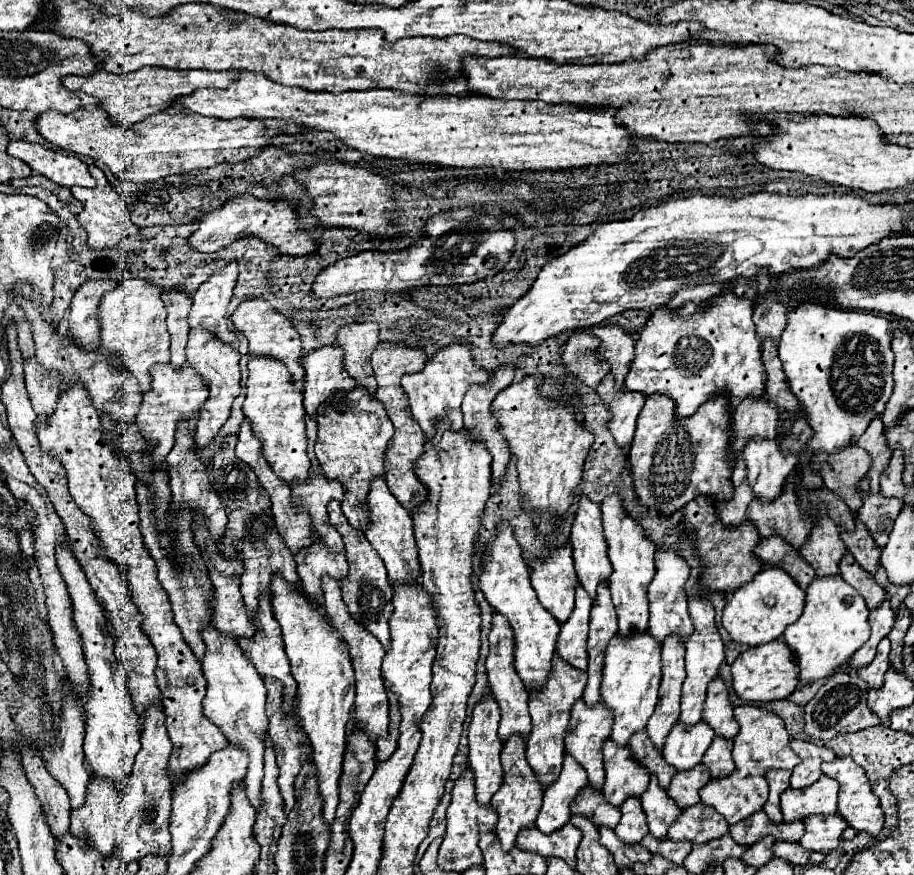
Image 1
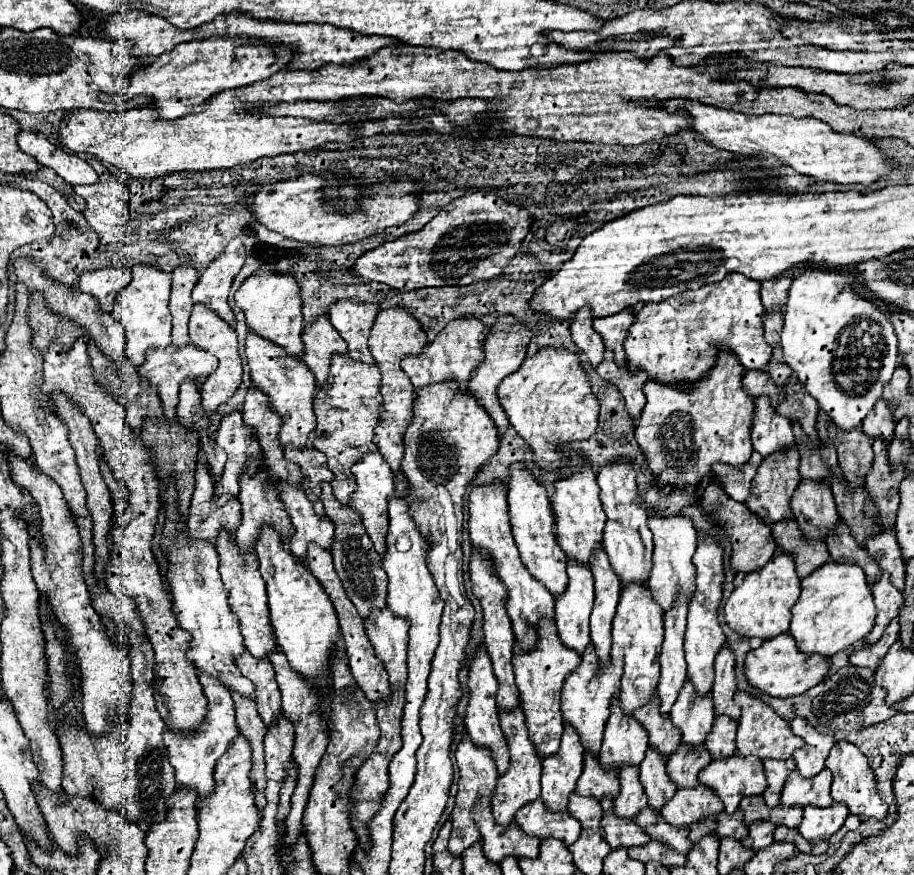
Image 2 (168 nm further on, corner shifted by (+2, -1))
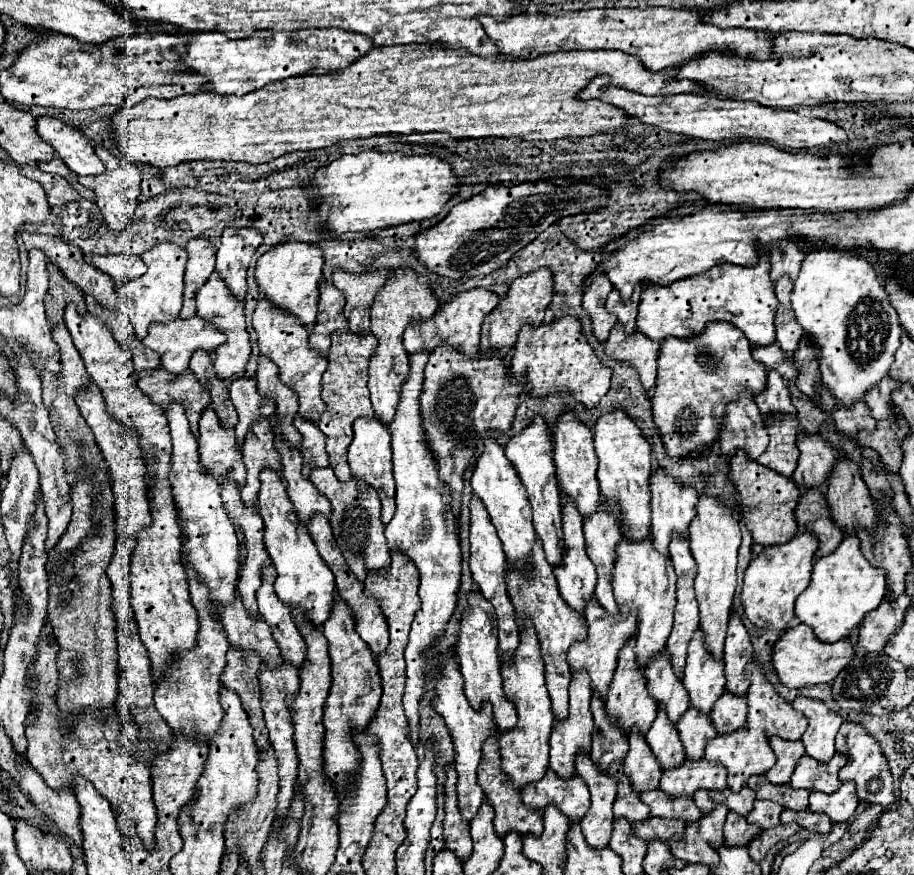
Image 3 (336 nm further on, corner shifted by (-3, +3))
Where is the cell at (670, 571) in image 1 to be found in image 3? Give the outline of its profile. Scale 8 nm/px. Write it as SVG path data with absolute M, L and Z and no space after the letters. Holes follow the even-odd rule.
M657 468L655 472L651 472L649 488L651 488L651 536L653 536L653 546L661 554L669 554L669 542L671 542L673 534L681 534L685 538L689 536L687 528L689 528L691 516L695 516L695 504L697 504L699 494L693 486L685 486L685 484L677 482L663 468Z

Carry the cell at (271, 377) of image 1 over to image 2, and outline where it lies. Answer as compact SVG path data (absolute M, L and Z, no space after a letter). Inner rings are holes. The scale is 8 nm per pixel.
M248 334L246 338L246 358L250 366L250 376L254 388L258 388L262 394L268 396L270 408L282 418L282 426L278 432L280 446L294 446L304 448L312 430L316 428L316 416L312 412L312 400L316 392L316 380L308 366L298 360L290 358L280 346L272 344L270 340L264 340L256 334Z

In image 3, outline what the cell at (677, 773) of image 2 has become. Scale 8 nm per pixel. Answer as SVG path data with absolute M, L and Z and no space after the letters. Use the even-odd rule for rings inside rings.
M689 706L687 712L683 714L683 720L679 720L679 724L677 724L681 742L685 746L685 756L689 760L701 760L707 740L717 736L715 726L711 726L709 718L711 716L699 716L699 712L695 712Z

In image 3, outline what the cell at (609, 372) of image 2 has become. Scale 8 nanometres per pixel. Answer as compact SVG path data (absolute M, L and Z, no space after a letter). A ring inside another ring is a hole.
M615 324L609 340L605 342L605 354L637 368L645 390L651 390L655 386L659 348L661 344L647 340L647 336L641 336L641 332L633 332L631 336L627 336L623 324Z

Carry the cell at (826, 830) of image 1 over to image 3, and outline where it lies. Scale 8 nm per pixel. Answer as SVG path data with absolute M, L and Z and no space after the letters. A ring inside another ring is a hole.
M851 780L847 784L841 784L837 792L827 796L825 792L811 792L809 796L809 810L811 812L825 812L833 822L845 822L851 818L855 808L859 806L855 784Z

